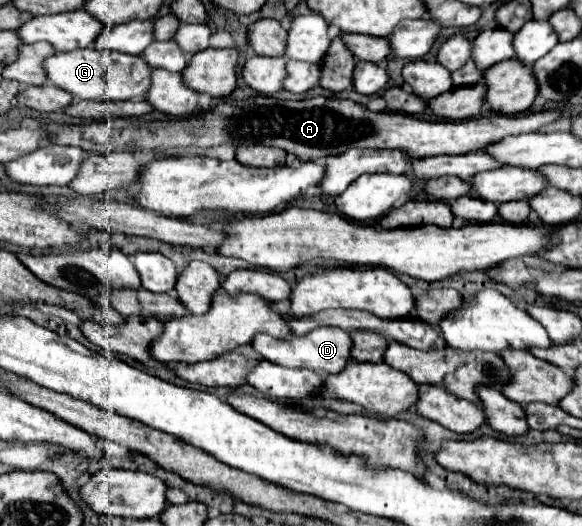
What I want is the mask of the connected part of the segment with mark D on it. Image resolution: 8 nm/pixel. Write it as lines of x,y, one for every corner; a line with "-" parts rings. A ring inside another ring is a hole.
315,328
305,336
291,336
287,340
277,340
267,334
257,334
251,344
265,360
285,366
285,368
309,368
321,374
339,374
353,358
351,358
351,336
345,330
335,328

